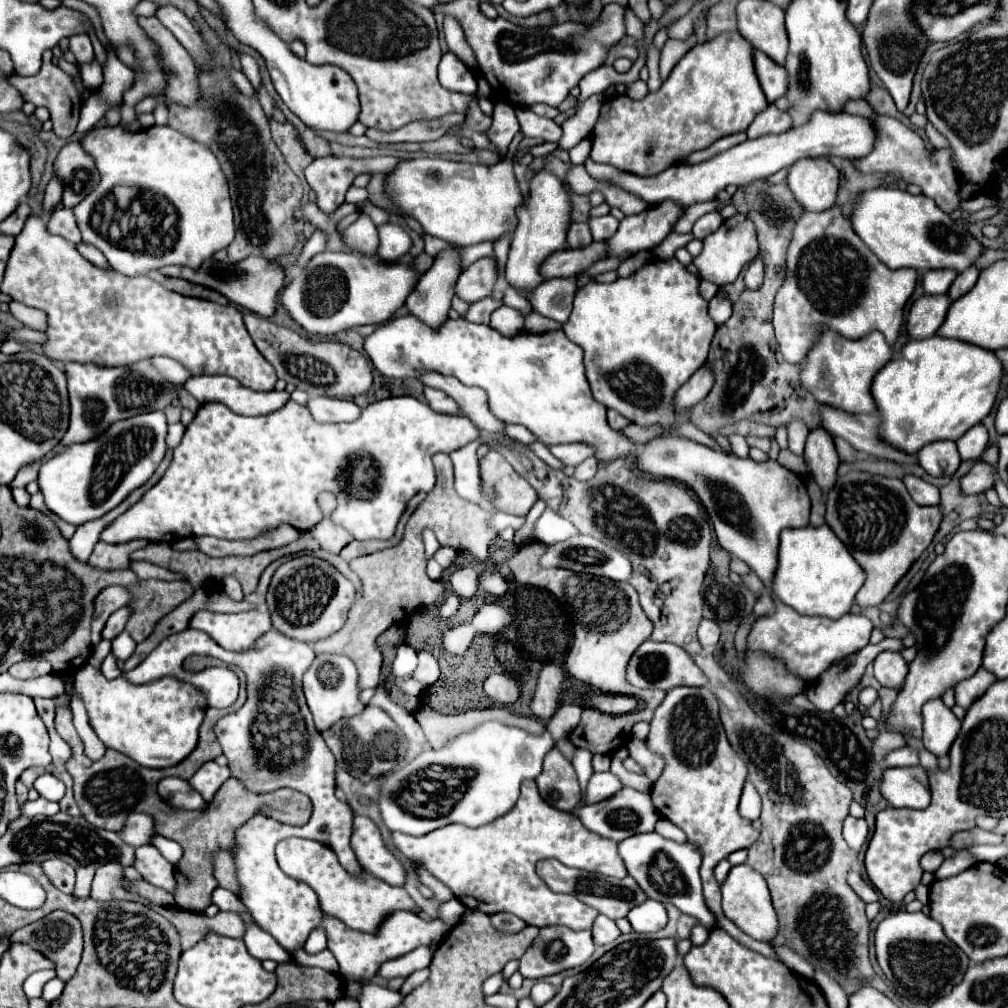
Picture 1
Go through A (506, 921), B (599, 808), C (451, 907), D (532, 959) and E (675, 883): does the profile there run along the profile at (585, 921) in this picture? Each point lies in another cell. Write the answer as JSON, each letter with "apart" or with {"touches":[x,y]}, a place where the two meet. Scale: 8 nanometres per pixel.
{"A":{"touches":[511,913]},"B":{"touches":[592,831]},"C":{"touches":[461,901]},"D":{"touches":[565,926]},"E":{"touches":[621,859]}}

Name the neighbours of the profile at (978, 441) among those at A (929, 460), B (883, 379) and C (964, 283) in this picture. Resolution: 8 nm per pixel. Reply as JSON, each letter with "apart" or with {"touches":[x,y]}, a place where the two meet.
{"A":{"touches":[958,451]},"B":{"touches":[968,429]},"C":"apart"}

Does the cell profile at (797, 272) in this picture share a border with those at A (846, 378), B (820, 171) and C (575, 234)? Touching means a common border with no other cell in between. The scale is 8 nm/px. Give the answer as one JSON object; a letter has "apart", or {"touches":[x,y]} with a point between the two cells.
{"A":{"touches":[846,339]},"B":{"touches":[819,211]},"C":"apart"}

